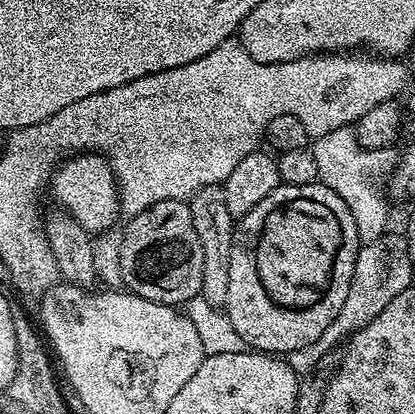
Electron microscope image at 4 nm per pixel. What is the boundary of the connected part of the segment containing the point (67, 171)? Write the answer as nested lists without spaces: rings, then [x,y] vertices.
[[[81,153],[60,162],[52,175],[50,190],[56,196],[61,210],[73,217],[90,235],[111,230],[120,213],[116,191],[116,176],[107,161],[98,153]]]

